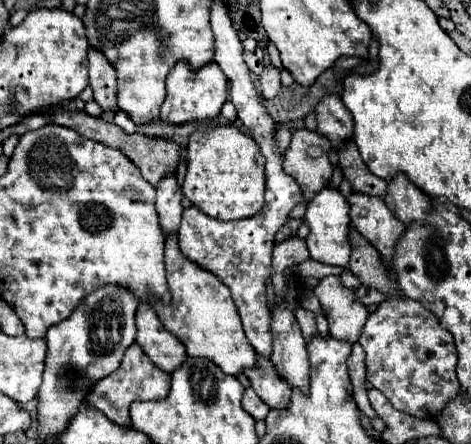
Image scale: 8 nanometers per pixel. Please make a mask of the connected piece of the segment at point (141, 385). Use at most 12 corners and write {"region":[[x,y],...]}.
{"region":[[138,344],[90,390],[86,404],[130,428],[134,400],[160,400],[170,374]]}

